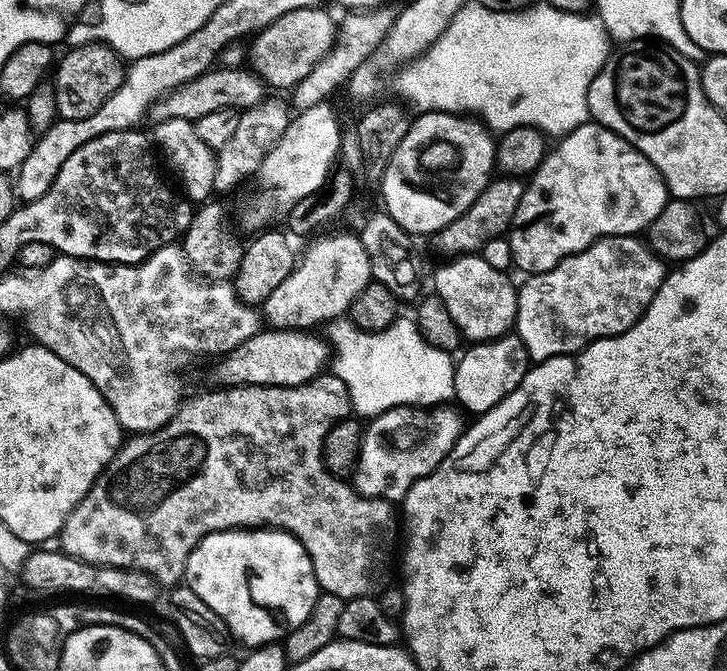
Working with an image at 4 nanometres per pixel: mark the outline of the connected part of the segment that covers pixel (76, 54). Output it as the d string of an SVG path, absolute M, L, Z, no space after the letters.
M83 44L59 57L54 68L56 76L56 116L61 120L90 118L98 106L124 80L125 65L121 57L101 44Z

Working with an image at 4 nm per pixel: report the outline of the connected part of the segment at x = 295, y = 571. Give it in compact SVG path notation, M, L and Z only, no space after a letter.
M265 527L251 530L230 528L226 532L211 532L202 538L186 562L183 583L194 590L194 594L198 594L198 598L202 598L222 622L226 622L229 637L233 641L241 640L248 650L283 641L288 633L302 626L322 591L316 581L310 554L306 554L302 542L288 532Z

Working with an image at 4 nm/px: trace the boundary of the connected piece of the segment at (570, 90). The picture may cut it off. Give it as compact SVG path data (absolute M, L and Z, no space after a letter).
M479 2L465 3L464 9L453 18L445 32L428 47L428 51L418 58L418 63L411 69L411 71L413 70L412 77L409 78L408 85L404 88L405 94L420 107L419 111L421 113L455 112L457 114L478 114L479 119L496 134L509 132L518 126L534 126L549 137L559 138L567 136L579 124L589 123L588 91L590 90L590 82L594 82L598 70L608 61L610 55L608 30L596 14L588 16L589 14L578 12L563 12L560 8L552 7L551 3L544 2L544 4L539 4L537 3L530 8L523 8L521 12L495 12L486 6L482 6Z

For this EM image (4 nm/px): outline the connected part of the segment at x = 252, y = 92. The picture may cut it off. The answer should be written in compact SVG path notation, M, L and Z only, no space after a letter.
M216 66L207 72L203 72L198 78L178 86L167 96L156 101L152 105L151 115L157 121L186 119L195 122L208 114L213 114L215 111L245 110L262 103L266 99L266 85L255 72L247 67L244 67L245 69L220 67Z

